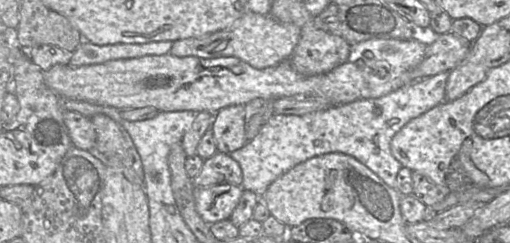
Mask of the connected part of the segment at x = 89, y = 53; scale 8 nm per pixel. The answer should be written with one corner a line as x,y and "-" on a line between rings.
82,41
72,53
69,66
80,67
101,64
110,60
130,59
145,55
164,55
170,52
172,45
172,41
110,45
95,45
89,41

